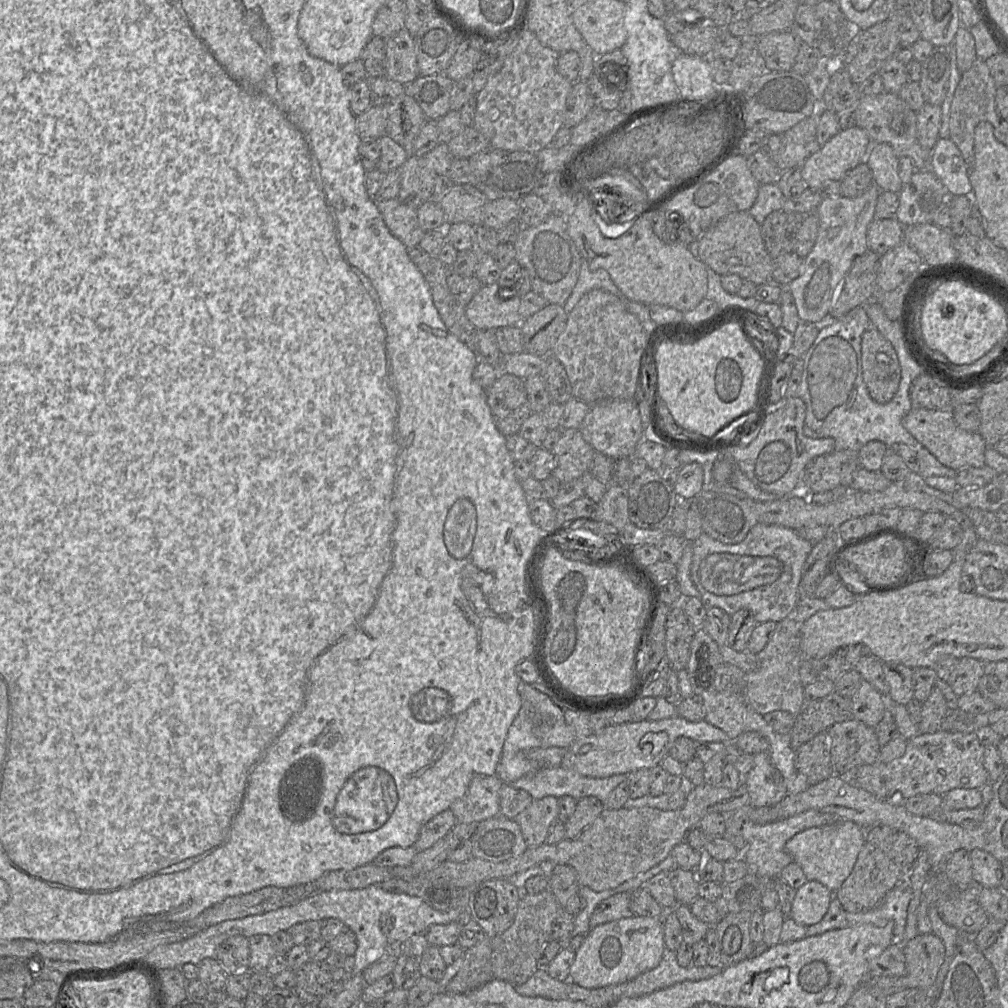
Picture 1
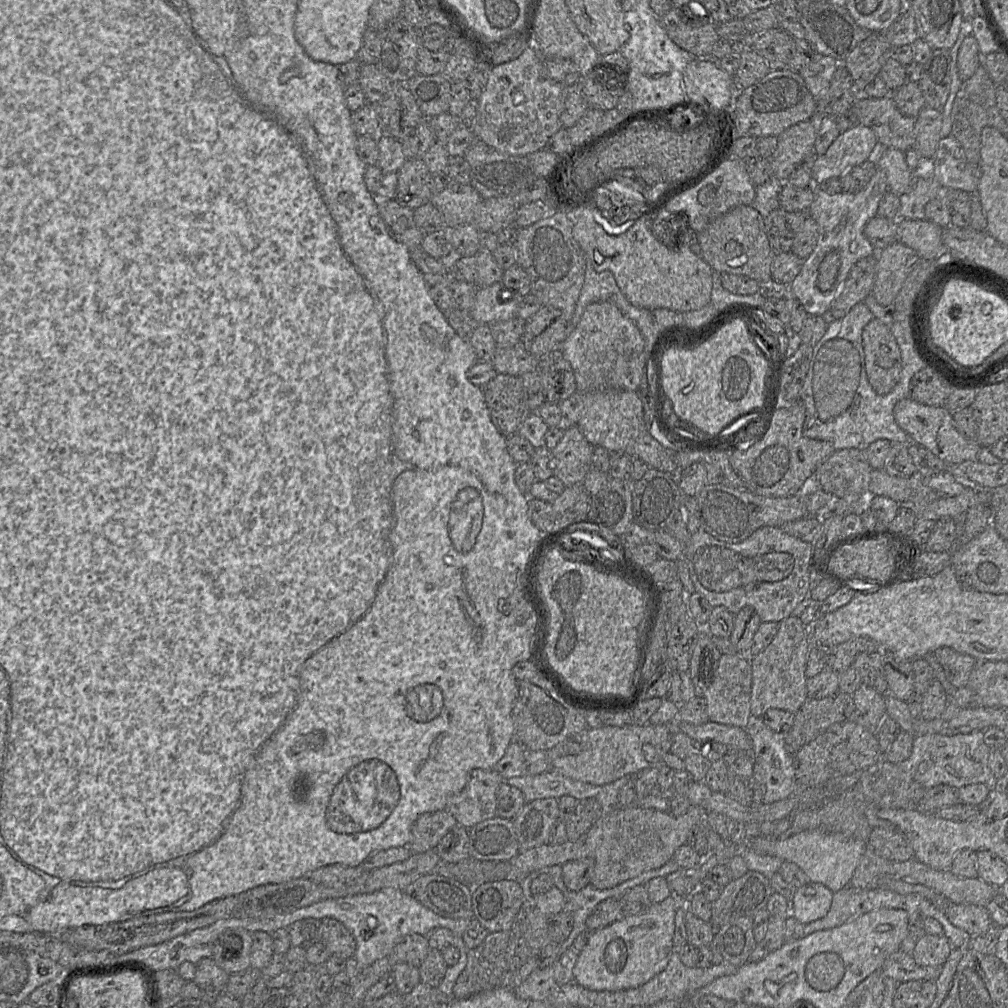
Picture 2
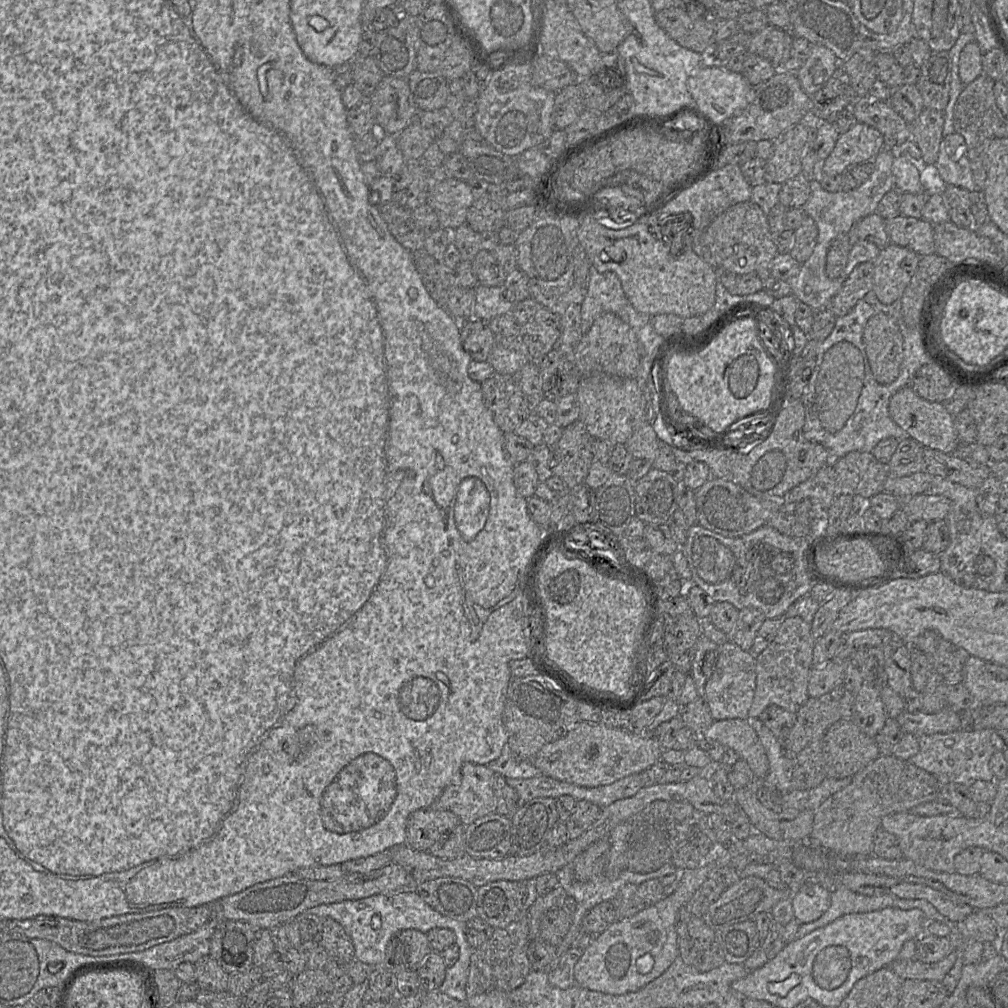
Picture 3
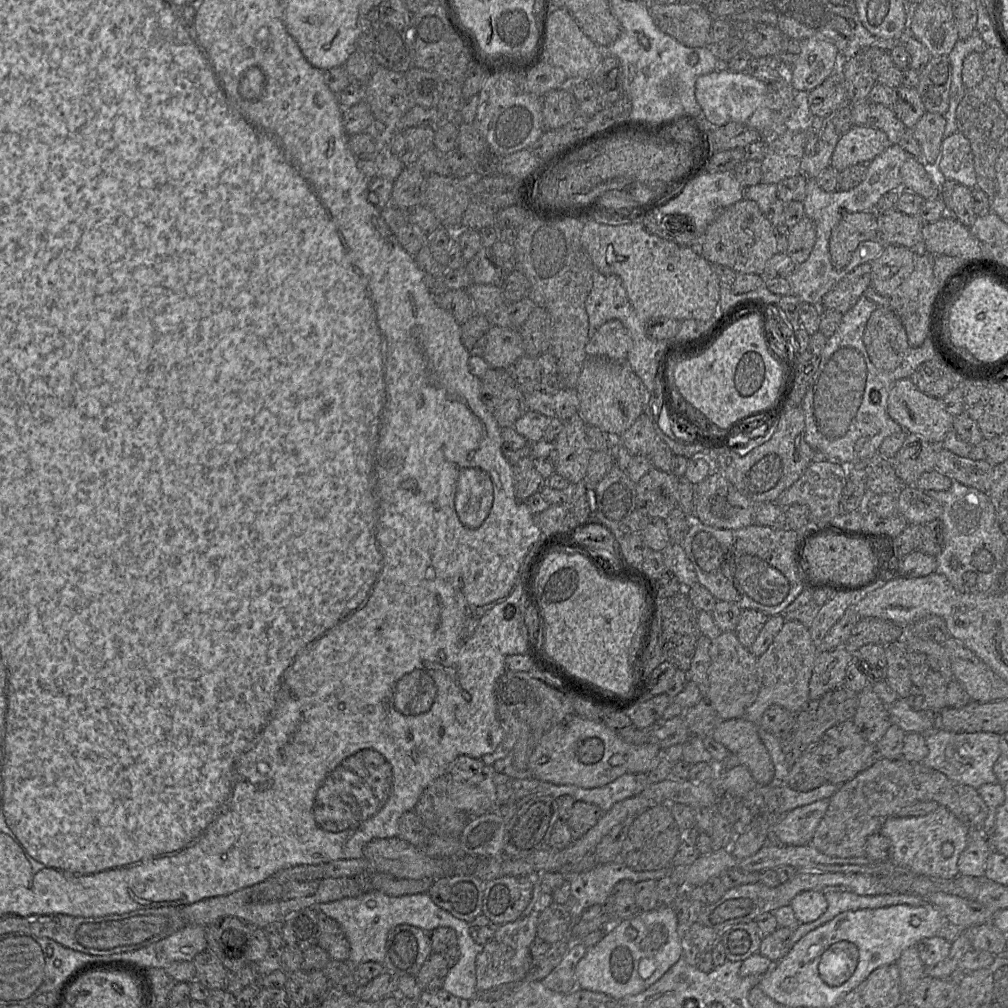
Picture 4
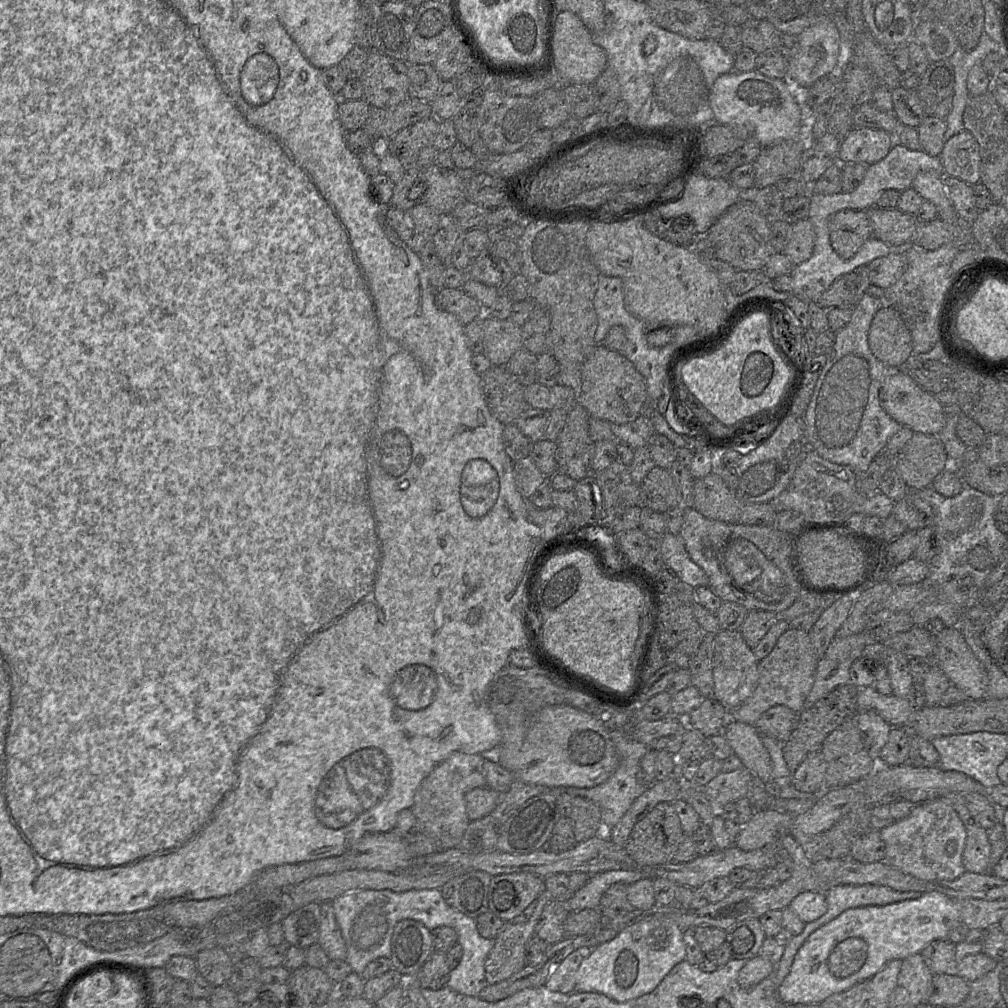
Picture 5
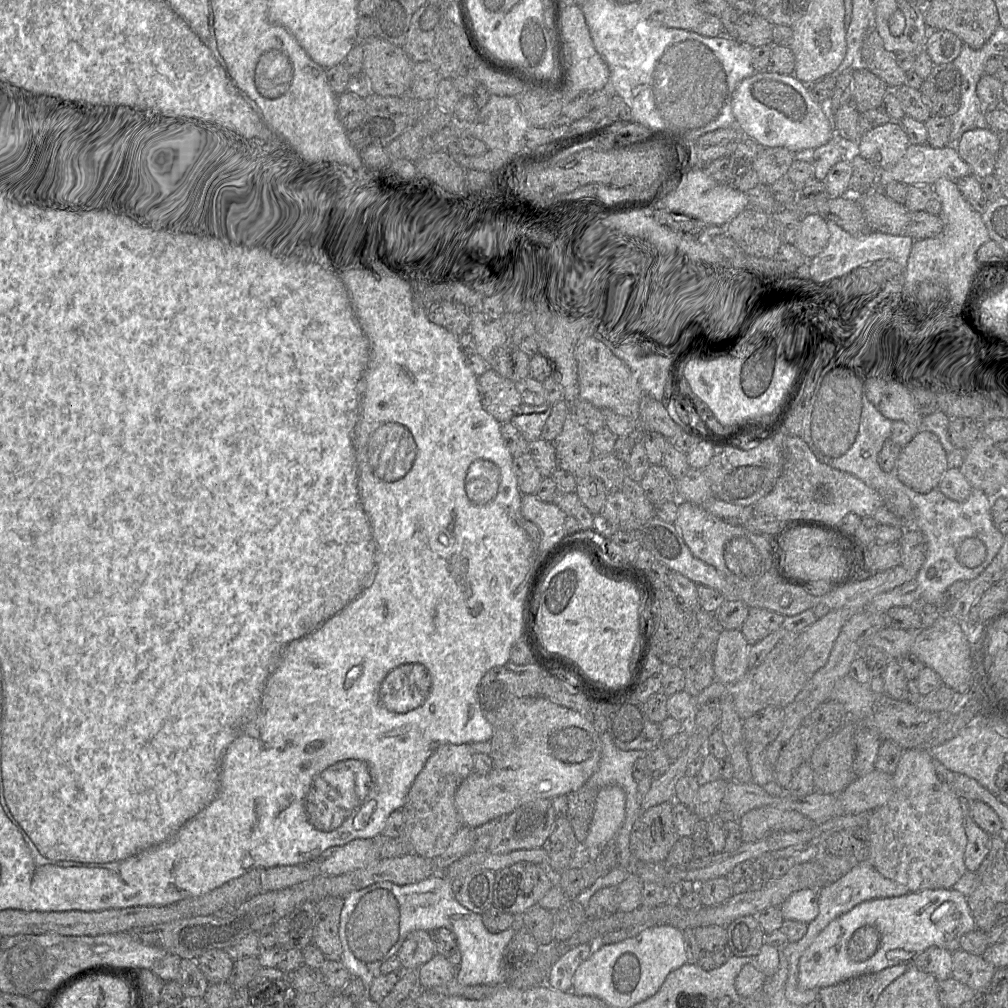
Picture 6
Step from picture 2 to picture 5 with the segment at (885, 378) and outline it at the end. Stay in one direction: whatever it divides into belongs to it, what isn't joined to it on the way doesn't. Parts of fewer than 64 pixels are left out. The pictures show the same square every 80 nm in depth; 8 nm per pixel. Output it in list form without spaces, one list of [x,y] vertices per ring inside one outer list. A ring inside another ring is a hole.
[[[883,306],[874,315],[868,344],[874,356],[891,367],[904,367],[913,355],[910,331],[891,306]]]

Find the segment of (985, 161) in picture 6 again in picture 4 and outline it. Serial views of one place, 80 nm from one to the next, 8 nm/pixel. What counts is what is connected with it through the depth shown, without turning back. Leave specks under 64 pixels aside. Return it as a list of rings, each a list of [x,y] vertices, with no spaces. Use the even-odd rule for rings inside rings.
[[[961,133],[943,139],[935,173],[939,179],[954,180],[970,189],[977,187],[971,146]]]

